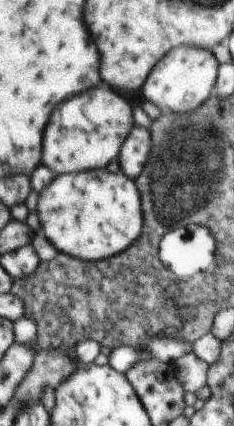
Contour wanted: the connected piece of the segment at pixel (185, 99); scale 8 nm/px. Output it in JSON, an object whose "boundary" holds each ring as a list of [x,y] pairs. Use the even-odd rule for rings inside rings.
{"boundary":[[[187,45],[172,48],[150,72],[141,88],[142,96],[162,111],[181,114],[194,111],[214,94],[218,66],[212,52],[204,48]]]}

